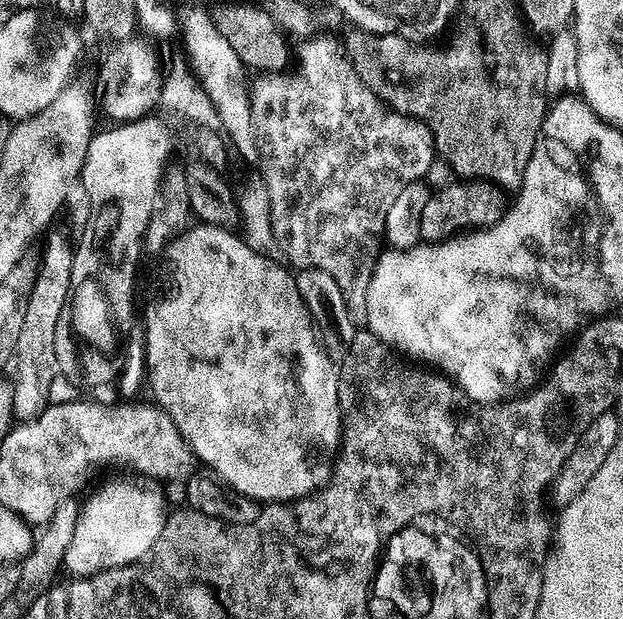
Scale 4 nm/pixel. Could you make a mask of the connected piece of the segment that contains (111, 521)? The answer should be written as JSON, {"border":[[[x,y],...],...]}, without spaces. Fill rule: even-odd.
{"border":[[[117,479],[114,483],[105,483],[86,503],[82,502],[77,514],[77,524],[73,527],[71,545],[67,545],[63,560],[64,570],[70,571],[73,577],[88,577],[98,575],[112,567],[133,567],[144,555],[153,550],[155,541],[163,529],[167,518],[165,511],[165,495],[158,484],[153,481],[132,483],[129,479]]]}

